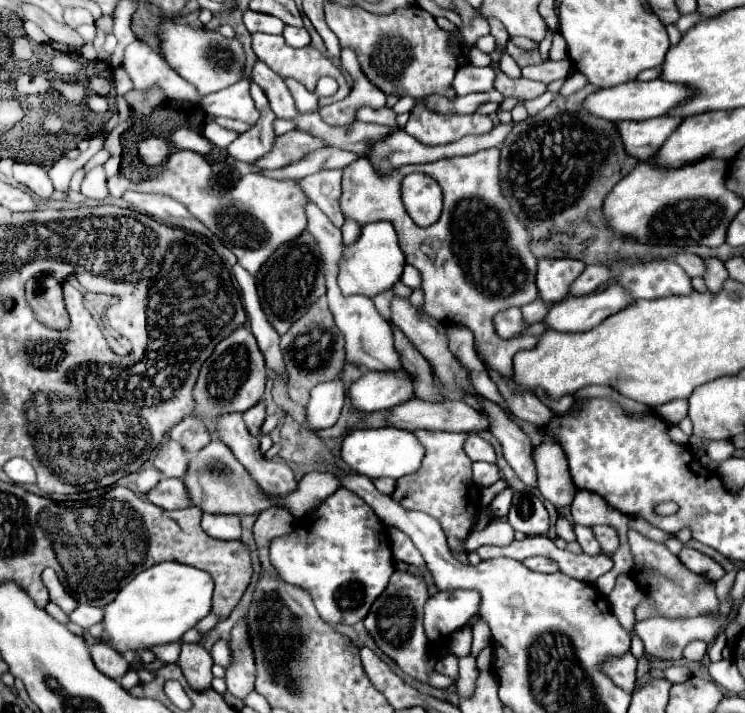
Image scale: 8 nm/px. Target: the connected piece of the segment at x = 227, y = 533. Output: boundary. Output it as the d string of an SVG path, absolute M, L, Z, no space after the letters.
M202 514L202 528L208 536L220 540L238 540L240 538L240 516L208 516Z

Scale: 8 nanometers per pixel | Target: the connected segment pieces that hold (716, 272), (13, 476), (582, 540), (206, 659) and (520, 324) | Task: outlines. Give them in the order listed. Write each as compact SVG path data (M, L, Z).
M706 258L706 266L708 266L708 272L706 272L706 276L704 276L704 282L706 282L706 286L708 286L710 292L718 294L718 292L722 290L724 282L728 280L728 270L726 270L726 266L724 266L720 260L716 260L716 258Z
M24 458L8 460L4 464L4 472L16 484L36 484L36 472L34 472L32 464L28 464L28 460L24 460Z
M574 526L574 532L576 532L576 538L578 538L578 544L582 546L582 550L590 556L596 556L600 554L600 544L596 540L596 536L592 536L592 530L588 526Z
M182 644L178 664L192 688L202 692L212 682L212 656L202 644Z
M508 308L508 310L500 312L494 318L494 326L502 338L514 338L514 336L524 334L528 330L528 324L524 322L520 308Z

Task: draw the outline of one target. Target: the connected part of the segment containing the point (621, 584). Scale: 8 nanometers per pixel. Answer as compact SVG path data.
M620 574L616 578L614 596L608 597L608 602L611 605L612 612L616 614L616 618L624 626L630 628L634 624L634 608L640 604L642 598L644 598L644 594L636 586L636 582L628 574Z

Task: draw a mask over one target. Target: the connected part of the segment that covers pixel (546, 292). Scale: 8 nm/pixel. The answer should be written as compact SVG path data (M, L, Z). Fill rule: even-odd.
M540 258L536 284L538 284L542 300L546 300L550 304L564 300L570 292L572 282L582 274L584 268L586 268L586 264L580 260L570 260L570 258L544 260L544 258Z

